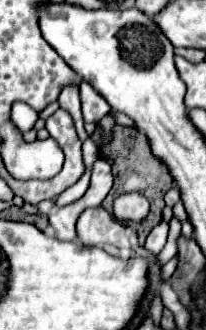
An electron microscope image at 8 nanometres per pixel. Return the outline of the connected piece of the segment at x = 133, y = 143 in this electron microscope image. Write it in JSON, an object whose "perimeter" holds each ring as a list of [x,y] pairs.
{"perimeter":[[[117,125],[115,131],[113,131],[113,139],[107,147],[103,147],[103,151],[99,151],[99,155],[115,165],[115,185],[113,185],[113,191],[107,195],[107,199],[103,201],[103,207],[105,209],[111,209],[111,201],[117,193],[123,193],[129,189],[129,183],[131,187],[137,187],[137,189],[143,189],[145,195],[149,197],[151,201],[151,213],[149,217],[145,219],[145,223],[137,223],[137,231],[139,234],[139,244],[143,246],[145,240],[150,233],[151,229],[162,221],[162,210],[165,201],[163,201],[163,195],[167,193],[167,189],[173,185],[173,179],[169,175],[169,169],[159,161],[157,163],[157,157],[151,153],[151,147],[149,147],[149,141],[145,139],[145,135],[141,135],[137,129],[133,127],[121,127]]]}

